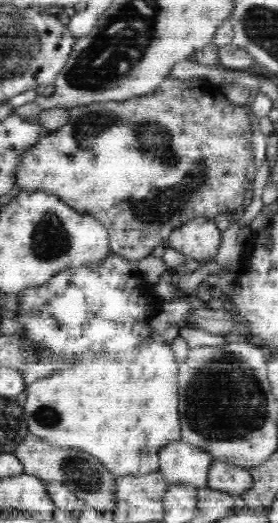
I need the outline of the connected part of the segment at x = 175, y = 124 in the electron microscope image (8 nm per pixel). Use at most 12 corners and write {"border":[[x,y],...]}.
{"border":[[167,77],[17,169],[149,257],[243,205],[249,109]]}

